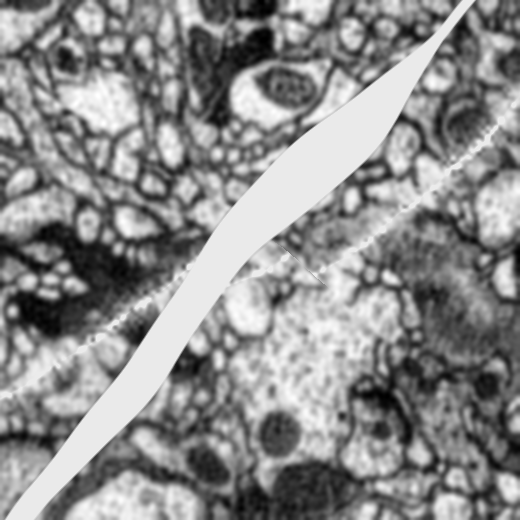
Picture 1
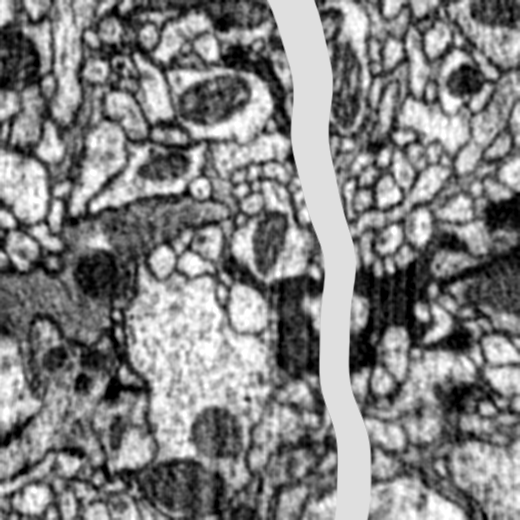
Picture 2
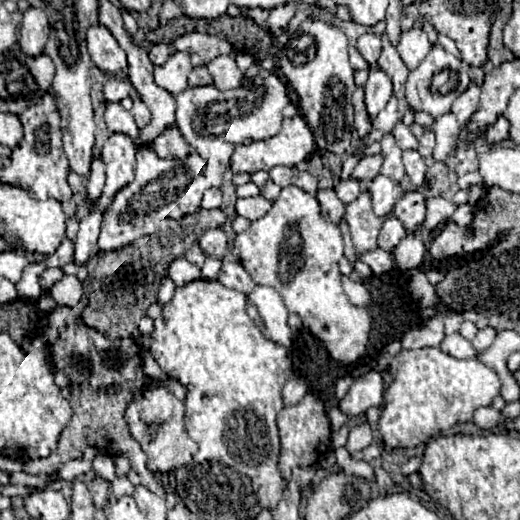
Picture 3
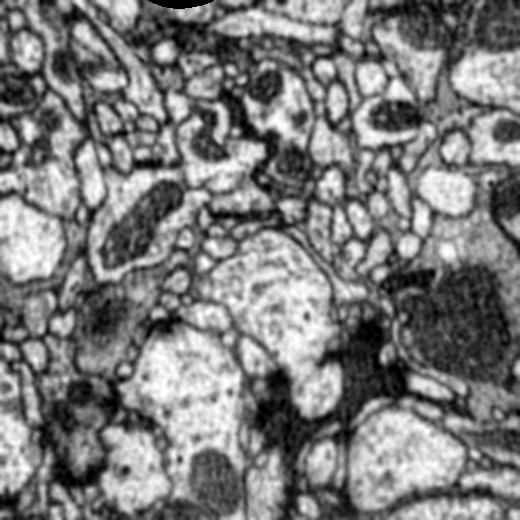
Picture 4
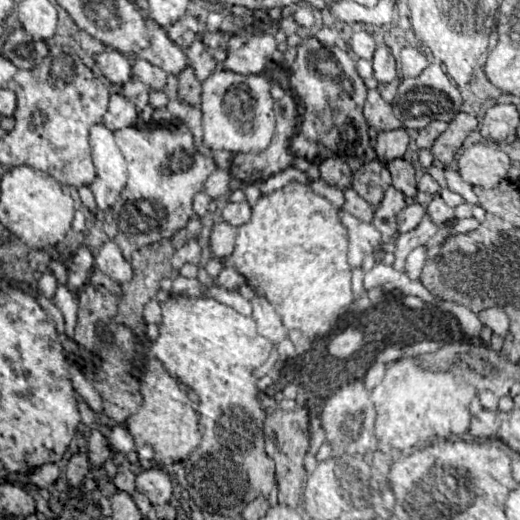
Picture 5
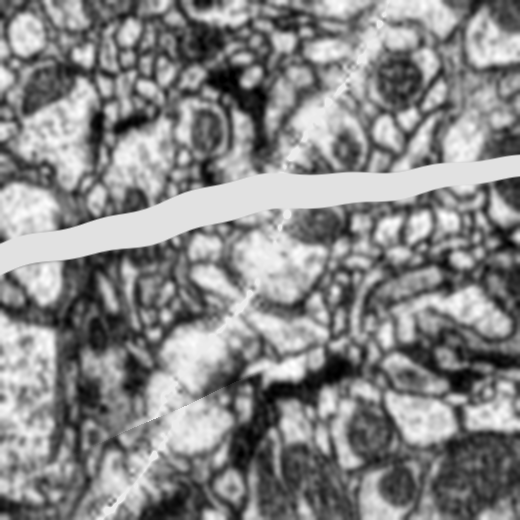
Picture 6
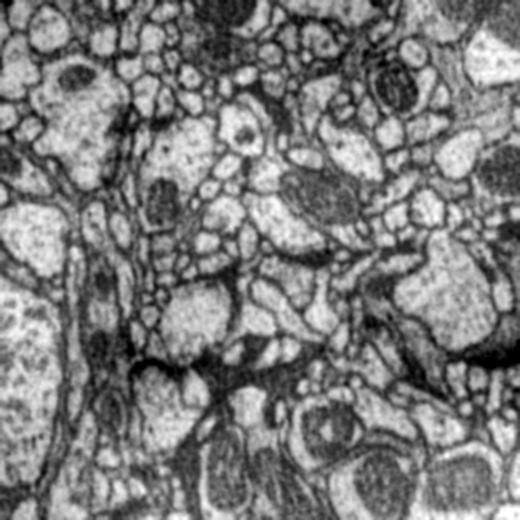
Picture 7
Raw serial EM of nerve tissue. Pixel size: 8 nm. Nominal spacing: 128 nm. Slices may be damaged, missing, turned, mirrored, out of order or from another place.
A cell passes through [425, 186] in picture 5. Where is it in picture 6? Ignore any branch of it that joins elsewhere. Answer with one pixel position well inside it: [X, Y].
[462, 261]

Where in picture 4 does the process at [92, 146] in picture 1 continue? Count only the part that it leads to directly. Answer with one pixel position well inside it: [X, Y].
[327, 147]

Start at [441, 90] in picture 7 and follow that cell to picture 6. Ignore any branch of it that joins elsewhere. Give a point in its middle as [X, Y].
[436, 98]

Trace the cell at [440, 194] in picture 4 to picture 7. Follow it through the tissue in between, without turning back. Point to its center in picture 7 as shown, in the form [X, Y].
[455, 159]

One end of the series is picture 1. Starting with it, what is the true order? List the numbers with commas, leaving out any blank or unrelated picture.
1, 2, 3, 4, 5, 6, 7

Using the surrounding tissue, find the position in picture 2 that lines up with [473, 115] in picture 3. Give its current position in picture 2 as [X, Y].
[486, 117]

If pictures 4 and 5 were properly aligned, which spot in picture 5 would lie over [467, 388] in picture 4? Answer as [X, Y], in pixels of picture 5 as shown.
[499, 317]

